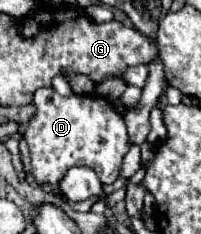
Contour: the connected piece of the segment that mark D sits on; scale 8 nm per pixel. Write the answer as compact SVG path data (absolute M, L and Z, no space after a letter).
M38 89L34 93L34 105L38 113L28 123L24 139L30 149L32 175L36 181L56 185L72 165L92 167L102 183L114 183L120 177L130 139L122 115L104 97L62 97L54 89Z

